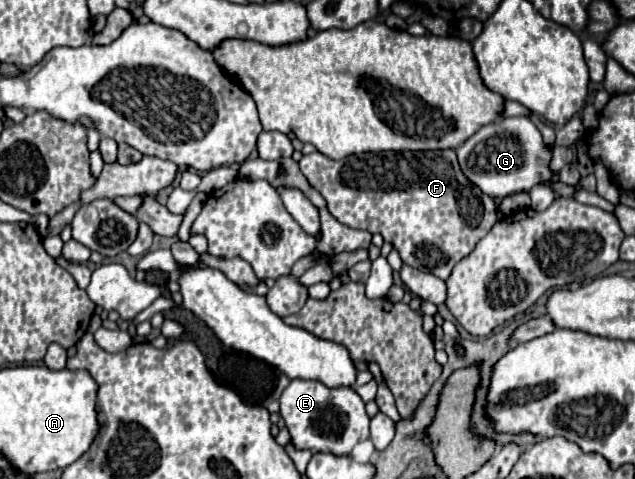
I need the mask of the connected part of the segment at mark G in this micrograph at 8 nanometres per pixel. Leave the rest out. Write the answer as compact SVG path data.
M516 116L516 118L502 118L496 120L484 128L480 128L474 136L470 136L464 144L460 144L456 148L458 152L458 160L462 166L462 172L468 176L470 182L474 182L484 194L492 196L492 198L504 198L516 192L530 192L534 186L548 186L552 188L556 182L562 182L566 186L574 186L576 184L576 168L574 166L566 166L560 172L554 172L550 168L550 160L552 160L552 150L558 144L558 140L554 144L544 144L540 130L536 128L536 124L526 118L526 116Z

